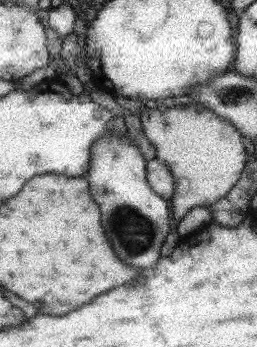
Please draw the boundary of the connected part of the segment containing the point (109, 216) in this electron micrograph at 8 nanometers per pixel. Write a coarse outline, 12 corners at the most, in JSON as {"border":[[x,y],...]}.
{"border":[[127,136],[92,144],[86,170],[116,257],[152,268],[166,199]]}

